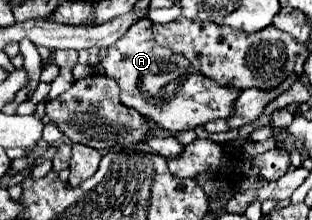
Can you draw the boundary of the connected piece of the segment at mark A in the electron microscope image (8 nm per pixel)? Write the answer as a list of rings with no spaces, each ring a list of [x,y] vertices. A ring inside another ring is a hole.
[[[147,18],[133,24],[127,34],[109,48],[101,65],[107,76],[119,84],[121,102],[125,106],[153,118],[161,128],[171,132],[185,128],[193,130],[209,120],[227,118],[229,110],[233,110],[233,98],[239,94],[239,90],[219,86],[203,74],[197,74],[189,66],[187,58],[157,46],[151,36],[151,20]]]

